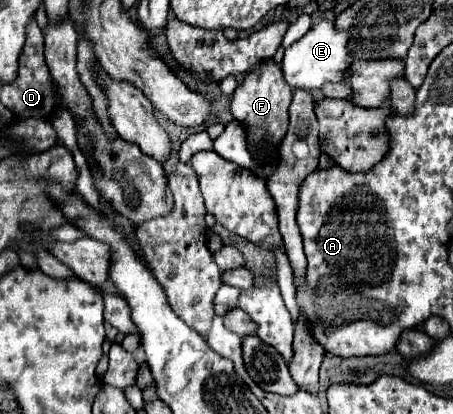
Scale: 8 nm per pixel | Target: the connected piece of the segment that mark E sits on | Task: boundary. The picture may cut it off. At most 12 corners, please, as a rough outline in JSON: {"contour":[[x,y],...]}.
{"contour":[[323,20],[285,50],[291,88],[347,82],[347,34]]}

